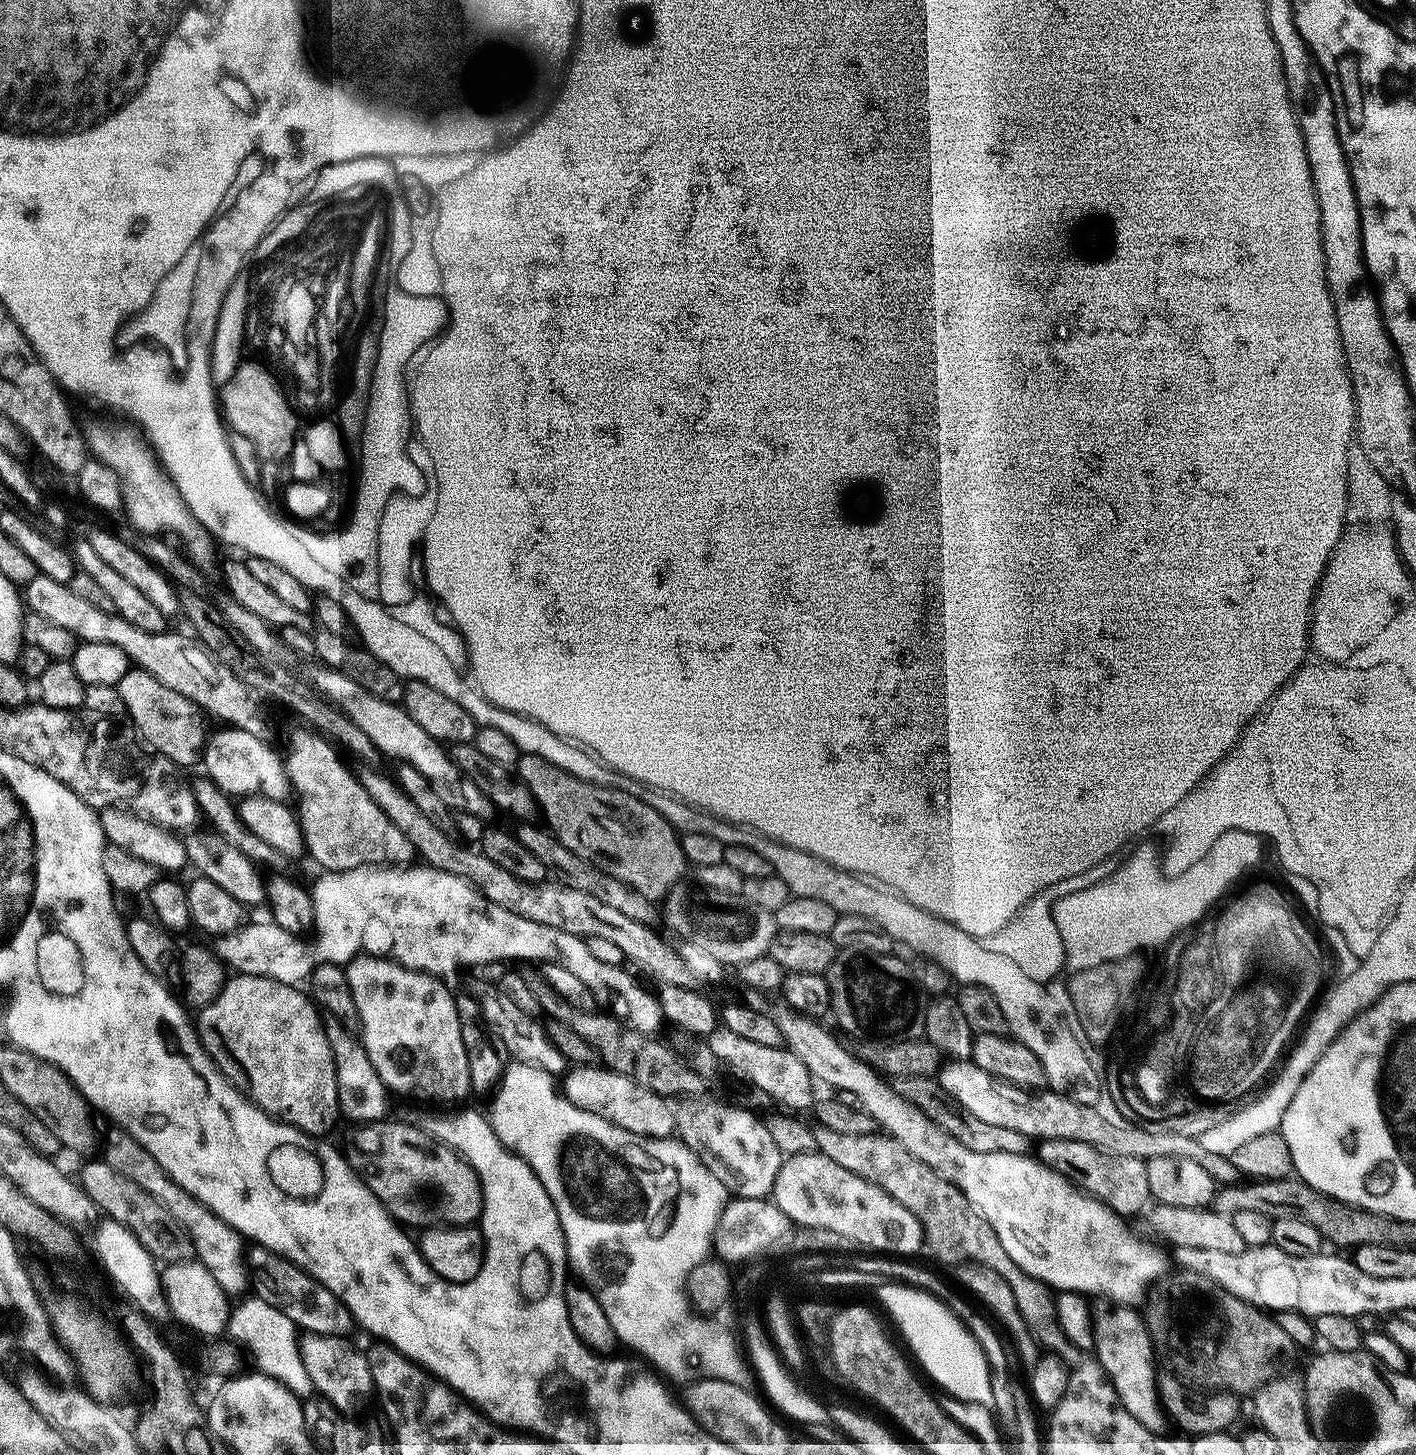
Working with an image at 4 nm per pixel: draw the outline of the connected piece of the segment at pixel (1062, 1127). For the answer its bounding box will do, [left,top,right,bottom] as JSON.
[938,1059,1238,1186]

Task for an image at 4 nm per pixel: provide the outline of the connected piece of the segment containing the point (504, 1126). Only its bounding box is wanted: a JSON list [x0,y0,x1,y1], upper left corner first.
[490,1063,754,1388]

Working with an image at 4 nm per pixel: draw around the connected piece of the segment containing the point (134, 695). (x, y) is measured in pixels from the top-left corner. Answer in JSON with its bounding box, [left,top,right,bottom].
[118,666,206,766]

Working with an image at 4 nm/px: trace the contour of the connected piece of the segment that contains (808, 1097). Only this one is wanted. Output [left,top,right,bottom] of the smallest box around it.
[706,1026,818,1109]

